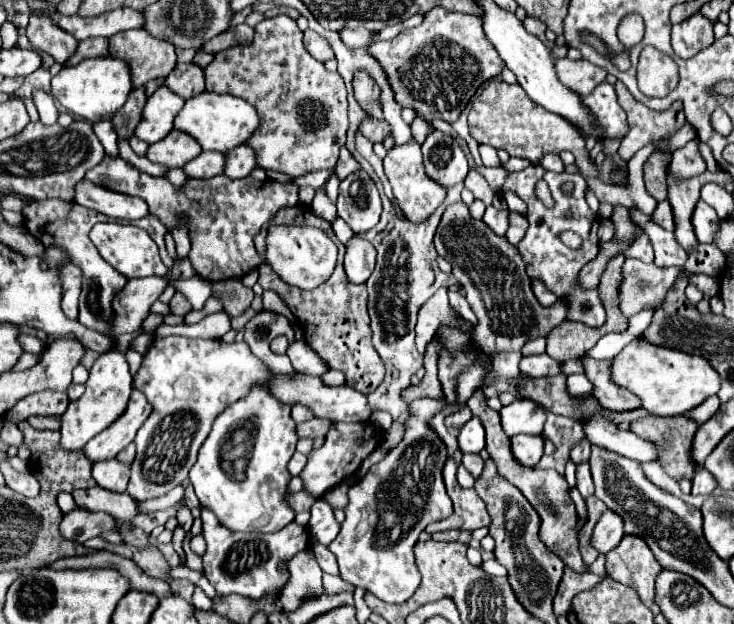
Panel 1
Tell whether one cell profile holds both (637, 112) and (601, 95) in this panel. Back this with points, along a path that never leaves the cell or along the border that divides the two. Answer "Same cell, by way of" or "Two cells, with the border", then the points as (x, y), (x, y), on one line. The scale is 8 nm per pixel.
Two cells, with the border (614, 84), (619, 105), (621, 105), (621, 107), (625, 110), (626, 120), (628, 120), (629, 124), (629, 132), (623, 138)

